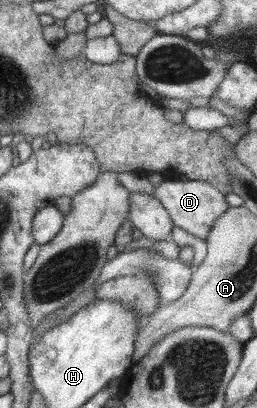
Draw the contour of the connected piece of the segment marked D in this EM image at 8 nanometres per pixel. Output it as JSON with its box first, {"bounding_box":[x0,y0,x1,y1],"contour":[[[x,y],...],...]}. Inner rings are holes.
{"bounding_box":[154,180,229,240],"contour":[[[164,180],[155,187],[154,196],[162,203],[176,227],[184,229],[198,239],[205,240],[215,220],[229,209],[224,193],[221,193],[214,185],[204,181]]]}

